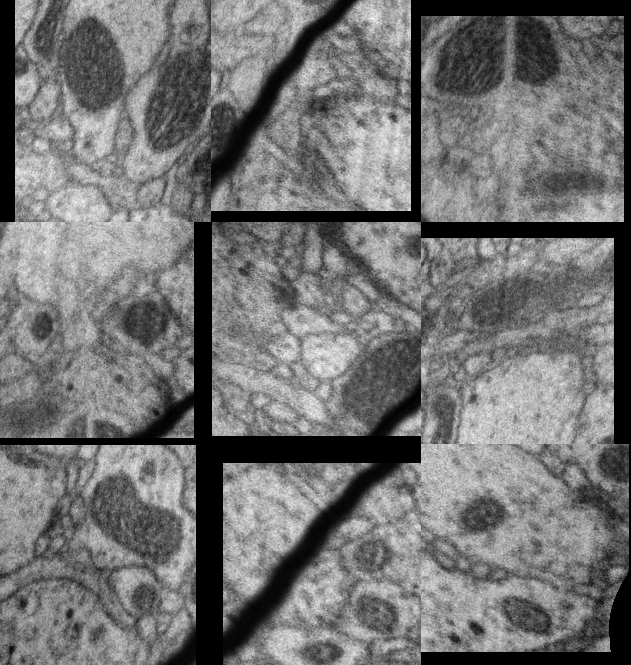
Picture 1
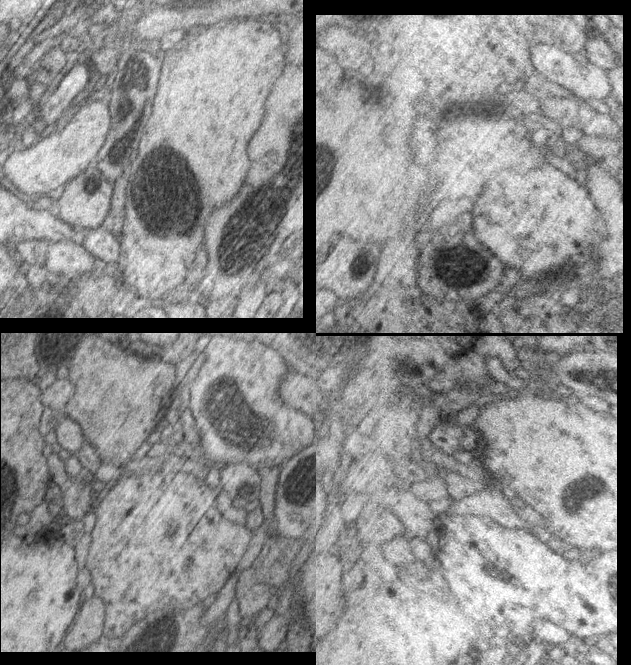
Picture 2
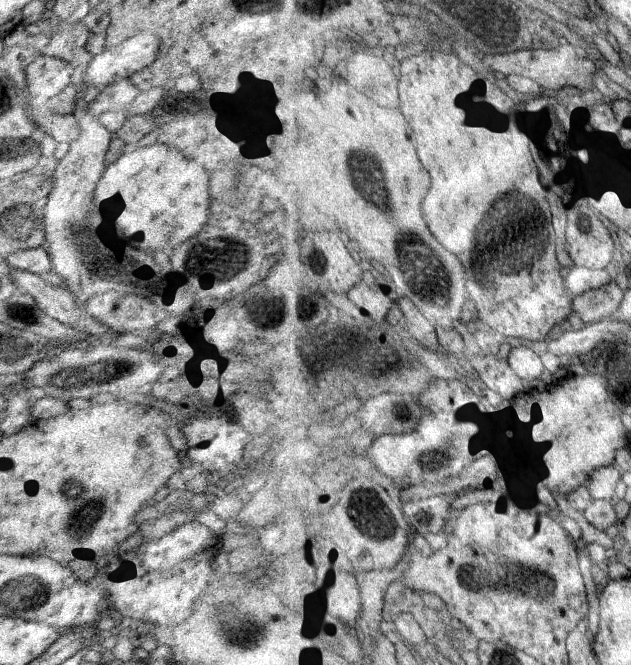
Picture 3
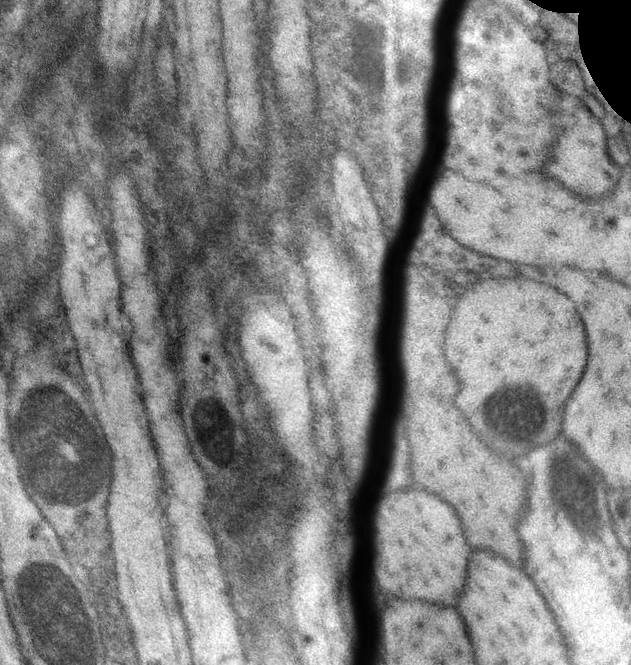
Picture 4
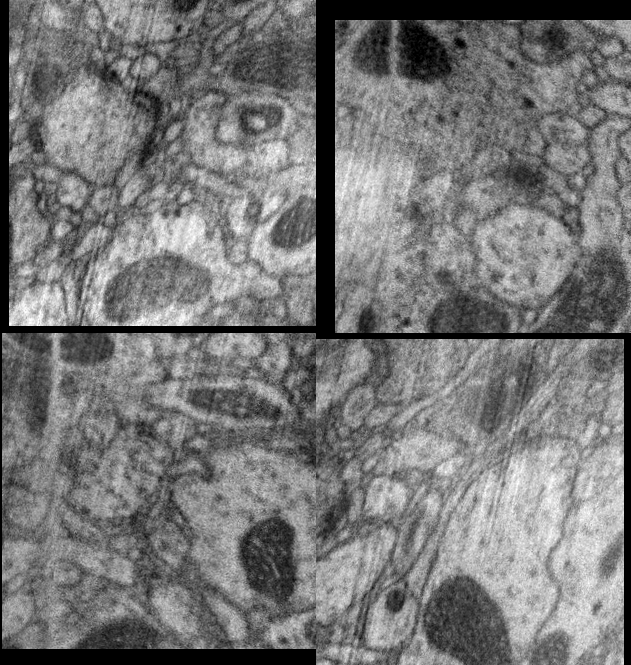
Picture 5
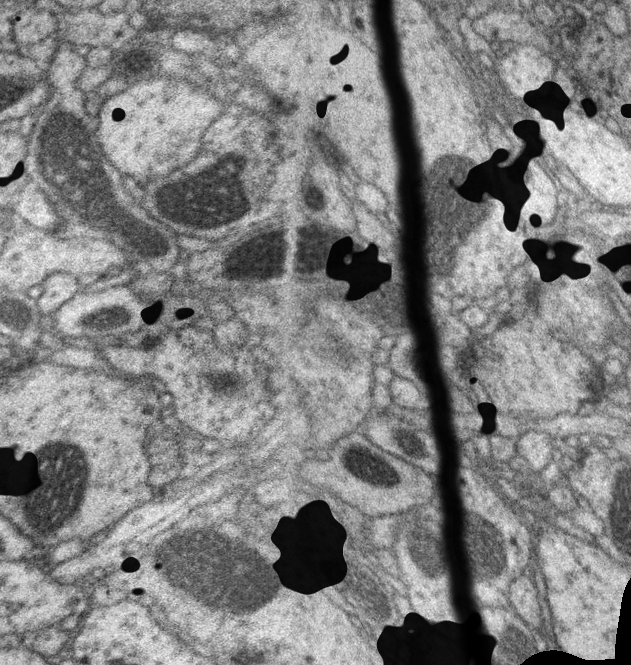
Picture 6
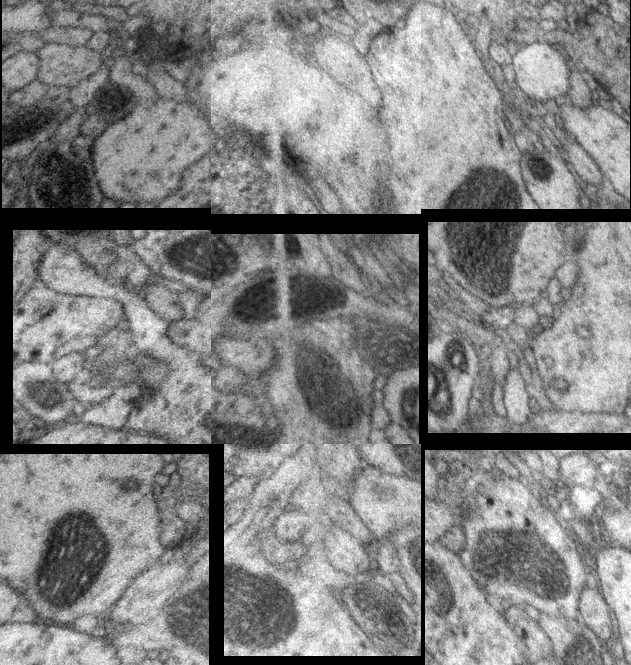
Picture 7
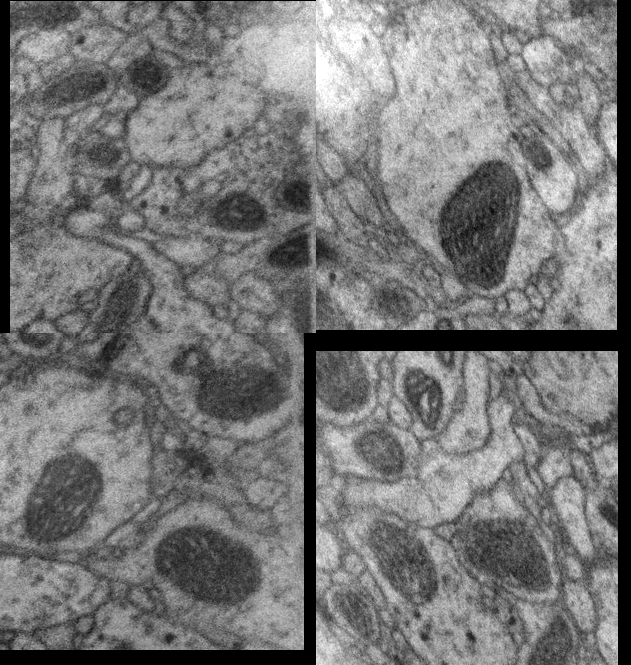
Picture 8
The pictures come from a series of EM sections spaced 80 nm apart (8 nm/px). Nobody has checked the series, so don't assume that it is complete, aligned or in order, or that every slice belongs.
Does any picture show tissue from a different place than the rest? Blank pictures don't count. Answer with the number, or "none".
4

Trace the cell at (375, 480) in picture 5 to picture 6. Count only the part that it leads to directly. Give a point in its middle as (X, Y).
(526, 73)

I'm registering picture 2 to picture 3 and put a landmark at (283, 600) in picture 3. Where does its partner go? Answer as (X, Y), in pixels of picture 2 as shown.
(378, 590)

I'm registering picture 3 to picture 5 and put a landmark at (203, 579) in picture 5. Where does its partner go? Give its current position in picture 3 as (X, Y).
(139, 546)

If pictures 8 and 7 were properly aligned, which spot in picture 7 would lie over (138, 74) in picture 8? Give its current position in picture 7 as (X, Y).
(101, 100)

